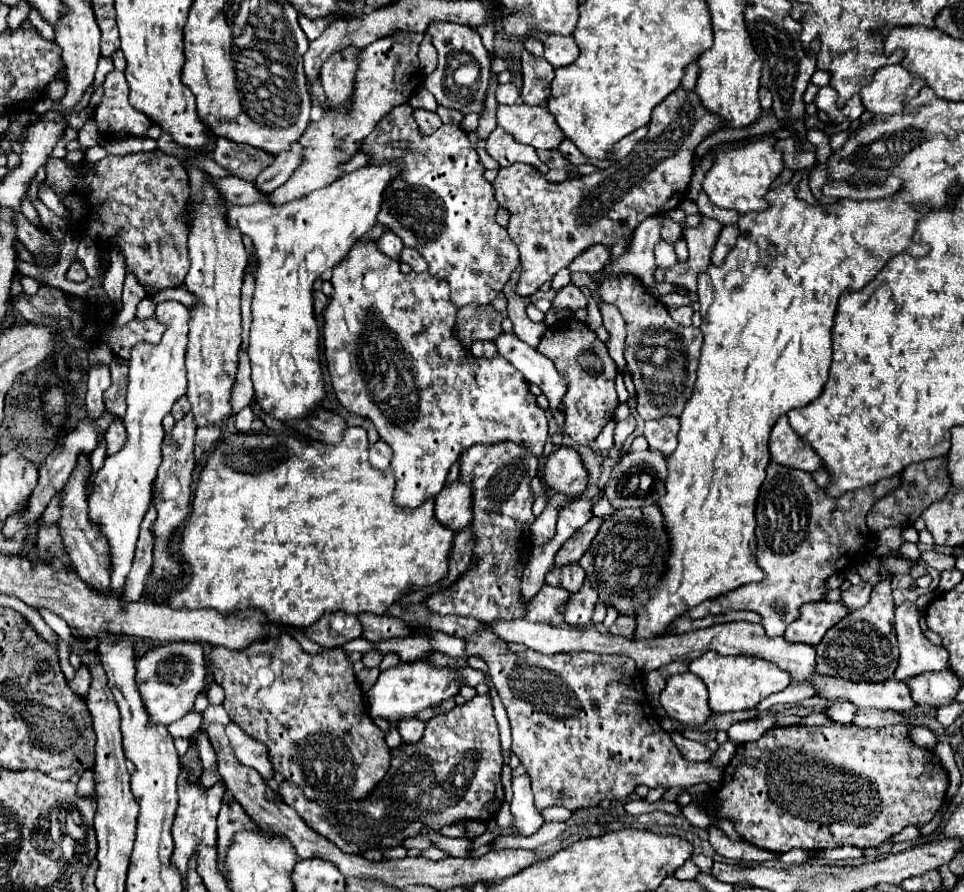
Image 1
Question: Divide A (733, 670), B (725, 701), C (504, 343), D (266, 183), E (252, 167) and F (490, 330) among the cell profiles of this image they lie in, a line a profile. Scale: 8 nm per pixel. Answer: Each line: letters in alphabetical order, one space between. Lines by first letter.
A B
C
D
E
F

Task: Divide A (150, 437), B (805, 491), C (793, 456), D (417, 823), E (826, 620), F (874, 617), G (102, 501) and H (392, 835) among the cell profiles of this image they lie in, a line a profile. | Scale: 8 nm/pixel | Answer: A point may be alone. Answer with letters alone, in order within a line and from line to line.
A G
B
C
D H
E
F

